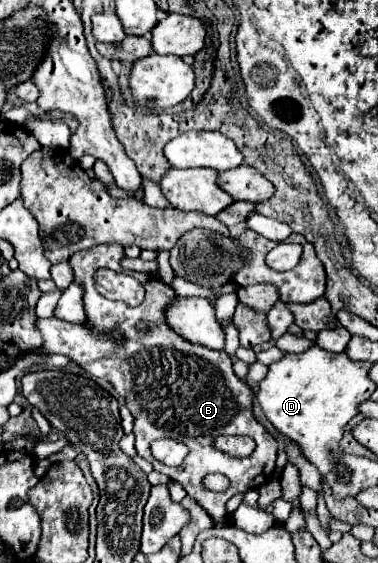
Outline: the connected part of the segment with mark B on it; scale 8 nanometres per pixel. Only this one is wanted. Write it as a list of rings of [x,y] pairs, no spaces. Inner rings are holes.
[[[100,245],[100,247],[90,247],[86,251],[78,251],[76,255],[72,255],[72,259],[68,261],[72,265],[74,271],[74,283],[84,287],[84,309],[88,315],[88,325],[90,327],[82,327],[82,325],[74,325],[62,319],[38,319],[36,321],[36,329],[42,333],[44,345],[40,347],[40,351],[44,353],[60,353],[66,355],[70,361],[78,363],[86,373],[94,375],[94,377],[104,377],[106,381],[110,381],[114,385],[114,389],[124,389],[124,397],[126,397],[126,405],[130,409],[130,413],[134,415],[134,435],[136,435],[136,451],[140,457],[152,461],[154,469],[168,475],[172,481],[178,481],[186,493],[198,501],[198,505],[202,509],[208,511],[208,515],[214,521],[220,521],[226,517],[226,501],[230,497],[234,497],[236,493],[246,493],[250,489],[256,489],[260,485],[264,485],[272,473],[274,473],[274,463],[276,463],[276,455],[278,455],[278,443],[276,439],[264,429],[264,425],[260,425],[254,417],[252,417],[252,391],[250,387],[238,379],[232,371],[232,361],[224,351],[212,351],[208,347],[202,345],[192,345],[188,341],[184,341],[182,337],[178,337],[168,325],[166,325],[166,317],[164,317],[164,309],[168,305],[168,301],[172,301],[174,291],[172,287],[164,285],[160,279],[156,279],[154,275],[144,275],[144,273],[136,273],[136,271],[126,271],[120,267],[120,257],[124,255],[124,249],[120,245]],[[98,267],[106,267],[106,269],[114,269],[120,273],[128,273],[132,277],[136,277],[144,287],[146,287],[146,297],[138,307],[128,307],[124,303],[116,303],[116,301],[108,301],[104,299],[96,289],[94,289],[94,271]],[[144,321],[150,325],[148,331],[140,331],[136,325]],[[112,329],[120,329],[124,333],[124,343],[112,343],[108,341],[106,333]],[[220,435],[248,435],[254,439],[256,449],[252,451],[252,455],[248,457],[228,457],[228,465],[226,467],[210,467],[210,441],[220,437]],[[158,437],[188,437],[188,455],[184,459],[184,463],[180,467],[168,467],[164,463],[156,463],[156,459],[152,459],[152,453],[148,451],[150,441],[156,441]],[[208,473],[222,473],[230,479],[230,489],[226,489],[224,493],[208,493],[202,487],[202,477]]]

